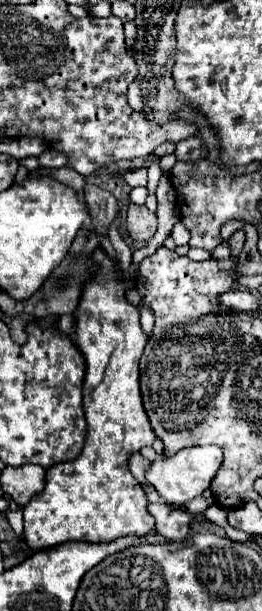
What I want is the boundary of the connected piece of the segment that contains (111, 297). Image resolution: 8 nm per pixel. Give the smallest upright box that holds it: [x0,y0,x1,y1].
[23,248,155,550]

